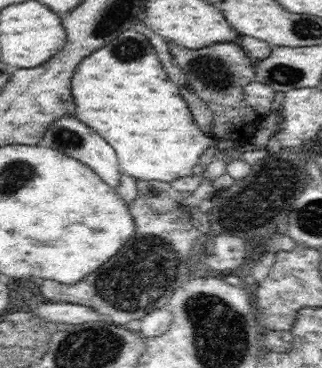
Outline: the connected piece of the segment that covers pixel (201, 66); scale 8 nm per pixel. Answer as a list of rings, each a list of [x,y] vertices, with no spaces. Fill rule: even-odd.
[[[168,42],[169,49],[179,67],[183,70],[191,87],[209,106],[214,117],[214,134],[219,141],[249,142],[257,131],[265,115],[251,109],[243,98],[243,87],[255,80],[255,65],[244,49],[234,42],[218,43],[199,49],[189,49],[175,42]]]

